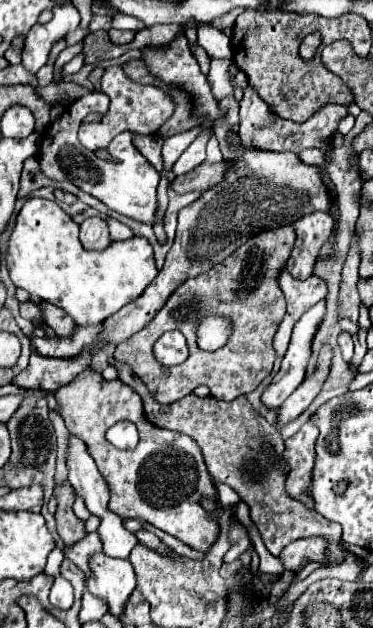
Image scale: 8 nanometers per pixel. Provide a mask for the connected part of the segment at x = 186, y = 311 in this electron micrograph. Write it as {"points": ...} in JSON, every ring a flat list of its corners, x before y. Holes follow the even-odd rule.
{"points":[[292,226,260,232,252,240,246,240,232,256,228,256,222,264,216,264,206,276,200,274,186,280,168,298,164,308,146,328,116,346,116,360,128,364,134,374,140,376,142,382,148,386,150,394,162,404,184,398,200,384,206,384,212,396,218,400,234,400,256,390,256,386,272,372,272,364,276,358,272,338,286,312,284,296,278,286,278,276,282,272,282,266,290,258,294,242,296,234],[206,316,224,316,232,324,232,334,228,342,216,352,204,352,198,346,196,328],[174,328,186,336,190,356,186,362,166,368,156,362,152,354,152,342,158,340,158,336,162,336,166,330]]}

